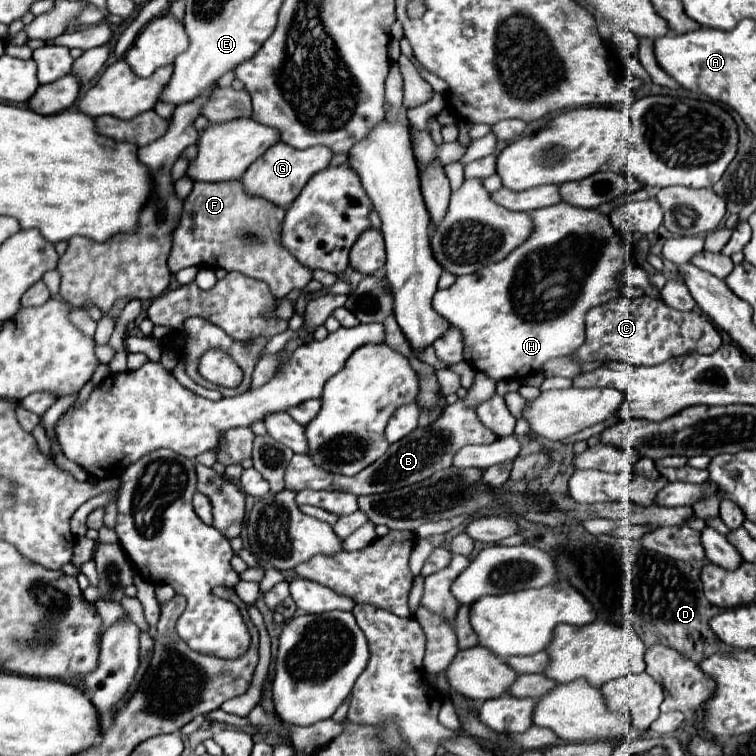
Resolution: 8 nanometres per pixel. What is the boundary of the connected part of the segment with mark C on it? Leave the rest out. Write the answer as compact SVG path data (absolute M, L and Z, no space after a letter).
M620 296L592 308L586 314L586 342L574 354L550 360L542 374L572 378L580 372L580 364L594 360L622 360L634 366L656 366L680 354L710 354L720 344L722 336L718 328L714 328L714 324L710 324L710 320L700 312L678 312L662 304L662 300L654 300L650 296L634 300Z

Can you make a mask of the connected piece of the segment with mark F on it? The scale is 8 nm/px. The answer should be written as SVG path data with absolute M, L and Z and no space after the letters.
M240 180L214 184L194 182L194 190L184 202L180 226L174 232L168 258L170 272L176 274L188 266L238 270L244 276L266 282L276 298L306 288L312 280L312 270L302 266L282 244L284 212L282 206L276 206L266 198L250 196Z

